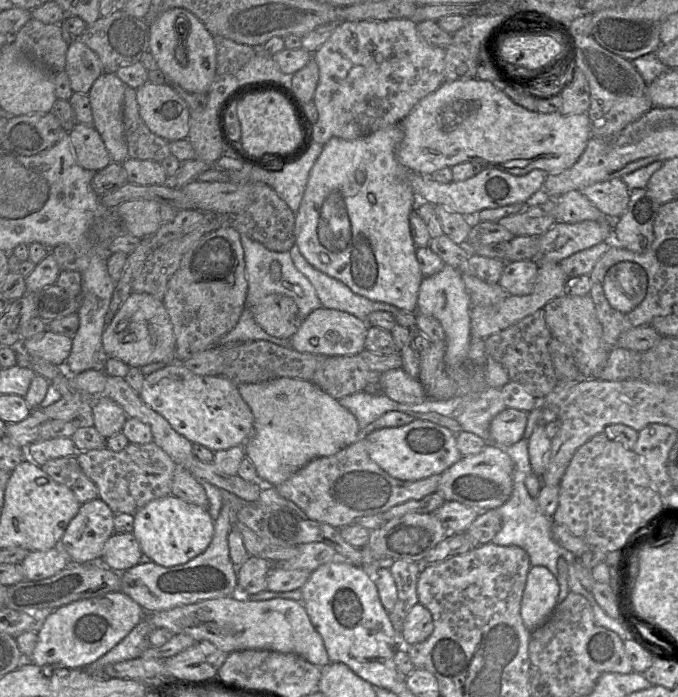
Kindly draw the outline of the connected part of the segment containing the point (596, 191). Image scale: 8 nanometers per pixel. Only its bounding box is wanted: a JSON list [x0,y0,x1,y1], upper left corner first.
[580,178,630,219]

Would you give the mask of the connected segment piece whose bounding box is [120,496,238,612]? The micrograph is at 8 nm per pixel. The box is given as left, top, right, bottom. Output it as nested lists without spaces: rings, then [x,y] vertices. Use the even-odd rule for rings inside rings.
[[[222,496],[222,507],[218,518],[214,521],[214,534],[208,548],[197,557],[185,564],[165,567],[155,562],[139,563],[120,573],[121,592],[136,601],[146,612],[158,612],[178,606],[194,604],[203,600],[231,597],[238,588],[237,568],[229,554],[228,535],[235,527],[236,512],[228,500]]]

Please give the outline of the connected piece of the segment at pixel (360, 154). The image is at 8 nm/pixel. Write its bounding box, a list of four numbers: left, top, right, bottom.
[295,123,424,313]

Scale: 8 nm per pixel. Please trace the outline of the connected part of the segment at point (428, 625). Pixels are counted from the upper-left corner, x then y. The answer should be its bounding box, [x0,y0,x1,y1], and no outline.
[400,603,433,645]

